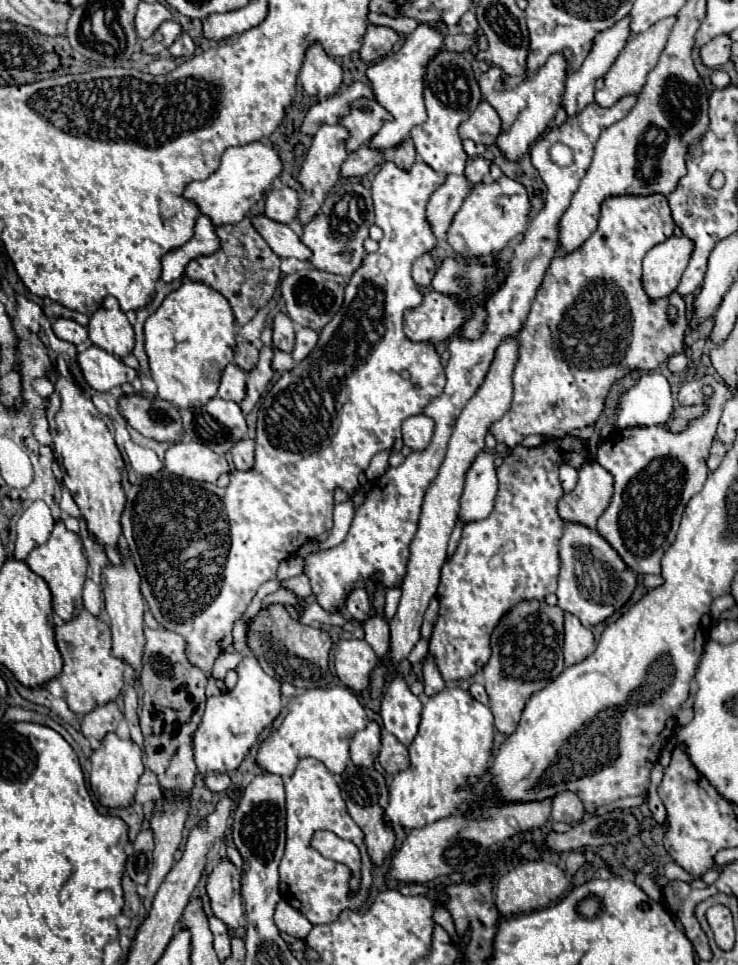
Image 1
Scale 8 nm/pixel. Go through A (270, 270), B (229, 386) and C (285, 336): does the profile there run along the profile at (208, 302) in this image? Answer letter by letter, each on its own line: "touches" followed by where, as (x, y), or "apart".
A: touches (219, 292)
B: touches (220, 377)
C: apart

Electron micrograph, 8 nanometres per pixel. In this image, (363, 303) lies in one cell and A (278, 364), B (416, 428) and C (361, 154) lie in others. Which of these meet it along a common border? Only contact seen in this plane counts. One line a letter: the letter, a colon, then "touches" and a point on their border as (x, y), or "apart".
A: touches (286, 370)
B: touches (407, 418)
C: touches (378, 165)

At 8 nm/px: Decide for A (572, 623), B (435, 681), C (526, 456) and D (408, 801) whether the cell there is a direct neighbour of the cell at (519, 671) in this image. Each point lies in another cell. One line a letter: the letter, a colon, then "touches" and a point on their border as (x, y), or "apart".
A: touches (562, 640)
B: apart
C: touches (499, 621)
D: touches (493, 717)

